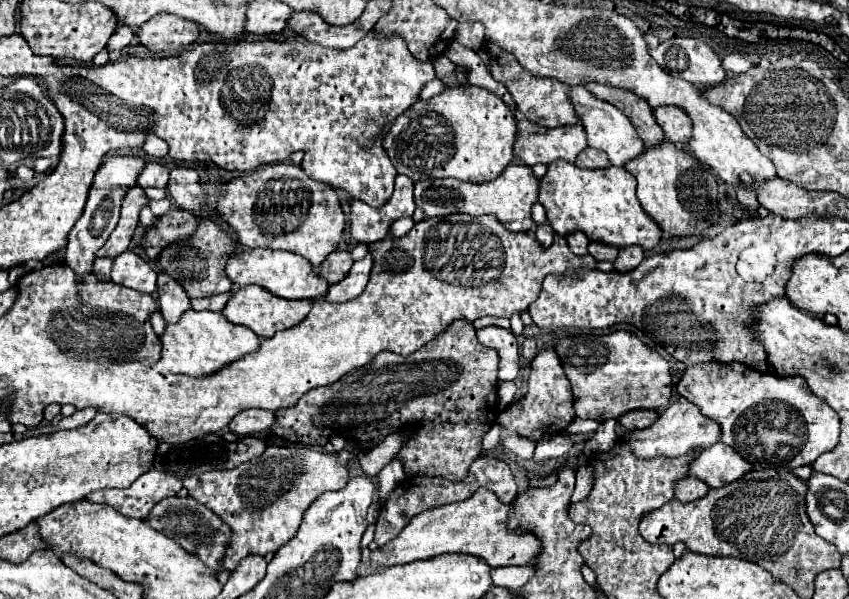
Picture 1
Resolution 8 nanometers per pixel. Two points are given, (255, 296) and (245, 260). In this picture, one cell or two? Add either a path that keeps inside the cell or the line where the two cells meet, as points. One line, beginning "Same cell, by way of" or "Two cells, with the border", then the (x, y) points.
Two cells, with the border (235, 286), (247, 287), (257, 285), (262, 287), (262, 289), (266, 289), (266, 291), (269, 291), (277, 298), (314, 300)

